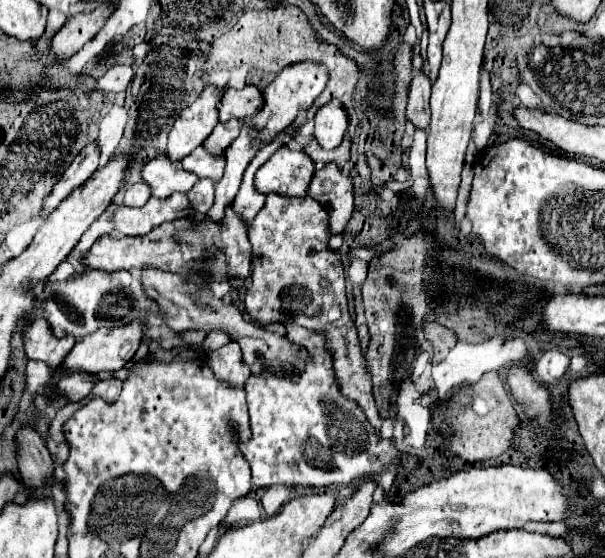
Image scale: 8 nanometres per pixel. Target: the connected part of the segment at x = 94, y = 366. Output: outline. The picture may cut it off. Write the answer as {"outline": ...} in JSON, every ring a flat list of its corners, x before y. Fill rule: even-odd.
{"outline":[[130,323,128,327,100,329,100,331,92,333,92,335,88,335,88,337,80,339,74,345,74,349,64,357,62,365,58,365,54,369,56,373,52,375,52,379,46,385,46,397,44,397,46,405,54,405,58,401,64,401,64,395,58,393,58,381,62,377,66,377,66,375,74,375,74,373,90,373,90,375,94,375,94,373,100,373,100,371,118,371,118,369,122,369,134,357,134,353,138,351,144,329,146,329,144,323]]}

